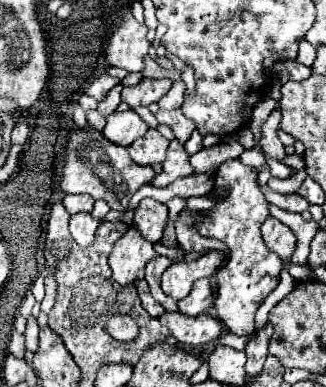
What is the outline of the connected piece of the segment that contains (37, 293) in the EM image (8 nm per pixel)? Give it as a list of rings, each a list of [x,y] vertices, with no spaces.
[[[46,267],[39,275],[39,277],[36,279],[35,283],[33,284],[33,287],[31,288],[31,291],[35,297],[35,300],[37,302],[41,302],[45,296],[45,292],[42,292],[42,285],[44,278],[52,274],[54,270],[51,268]]]

